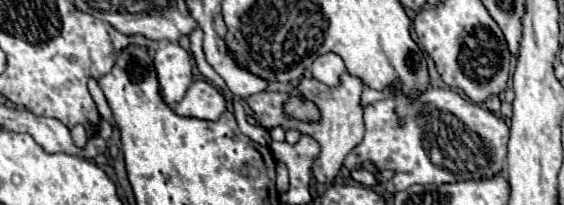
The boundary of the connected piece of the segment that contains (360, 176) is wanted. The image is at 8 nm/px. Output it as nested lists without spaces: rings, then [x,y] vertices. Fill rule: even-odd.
[[[351,170],[351,175],[354,180],[369,187],[379,183],[375,174],[367,170]]]

